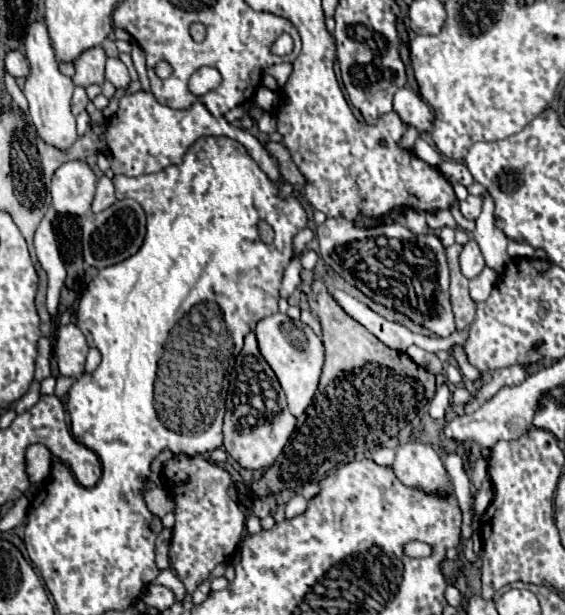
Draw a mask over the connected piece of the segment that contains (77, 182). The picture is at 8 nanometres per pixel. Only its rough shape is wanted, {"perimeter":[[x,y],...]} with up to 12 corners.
{"perimeter":[[80,160],[62,164],[50,196],[60,214],[90,212],[96,176]]}

